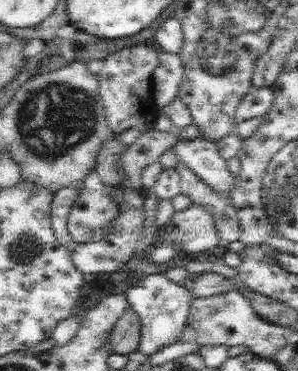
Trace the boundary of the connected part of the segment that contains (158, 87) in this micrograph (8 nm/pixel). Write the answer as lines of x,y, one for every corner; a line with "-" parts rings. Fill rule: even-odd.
161,49
161,64
154,74
154,96
160,110
177,100
185,77
182,54

